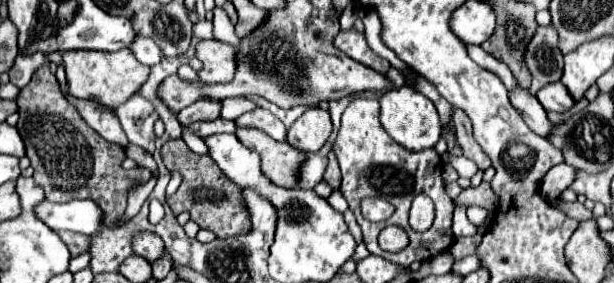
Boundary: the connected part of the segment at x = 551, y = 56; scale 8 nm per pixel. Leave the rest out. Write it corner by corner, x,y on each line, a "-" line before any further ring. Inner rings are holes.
540,26
536,30
532,42
528,44
526,64
532,72
532,86
528,88
532,96
536,96
536,92
542,86
550,82
558,82
562,78
564,60
558,48
558,34
554,26
546,26
546,28

